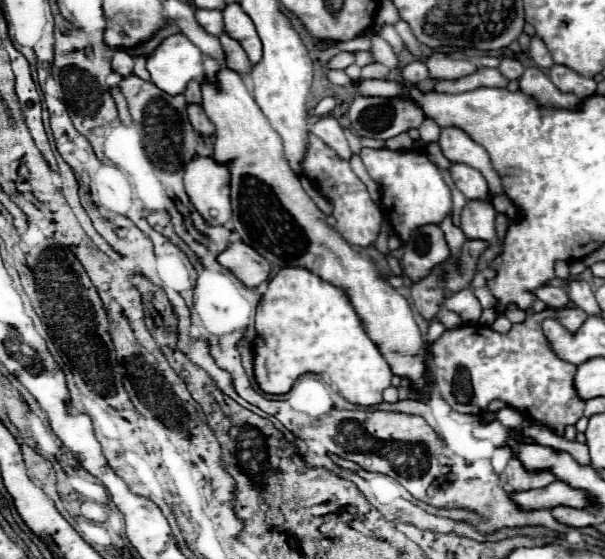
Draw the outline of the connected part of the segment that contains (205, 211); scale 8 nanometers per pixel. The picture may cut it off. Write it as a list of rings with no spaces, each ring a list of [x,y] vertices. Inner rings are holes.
[[[194,156],[186,166],[186,192],[208,224],[226,224],[232,218],[228,182],[230,164],[220,164],[210,156]]]

